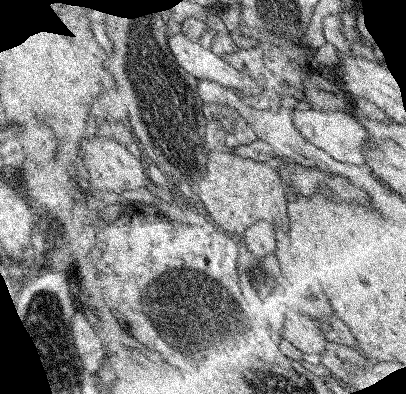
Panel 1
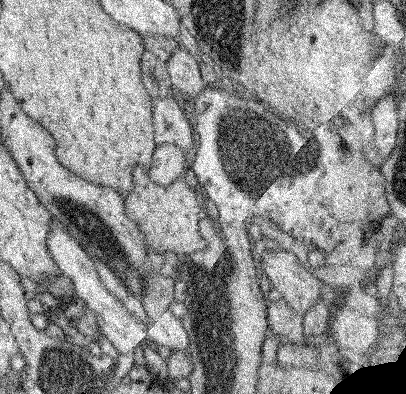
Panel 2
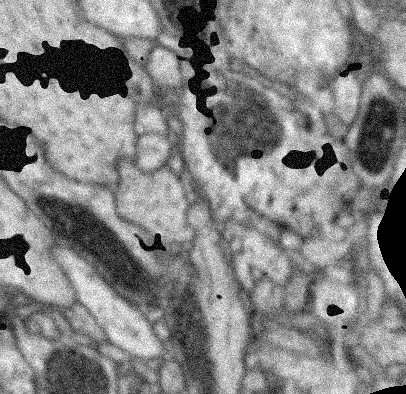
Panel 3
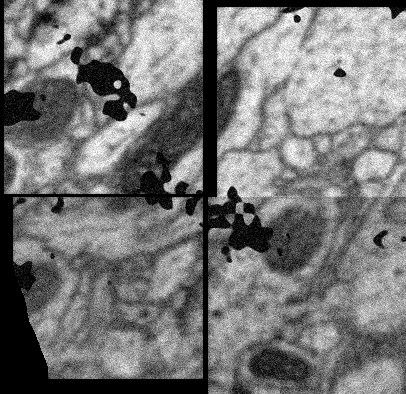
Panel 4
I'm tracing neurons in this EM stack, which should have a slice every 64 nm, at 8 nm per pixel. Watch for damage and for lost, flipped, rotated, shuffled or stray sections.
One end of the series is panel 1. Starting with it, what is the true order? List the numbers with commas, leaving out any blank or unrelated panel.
1, 2, 3, 4

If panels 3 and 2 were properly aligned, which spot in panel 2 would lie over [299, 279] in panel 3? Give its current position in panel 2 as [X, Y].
[322, 300]

